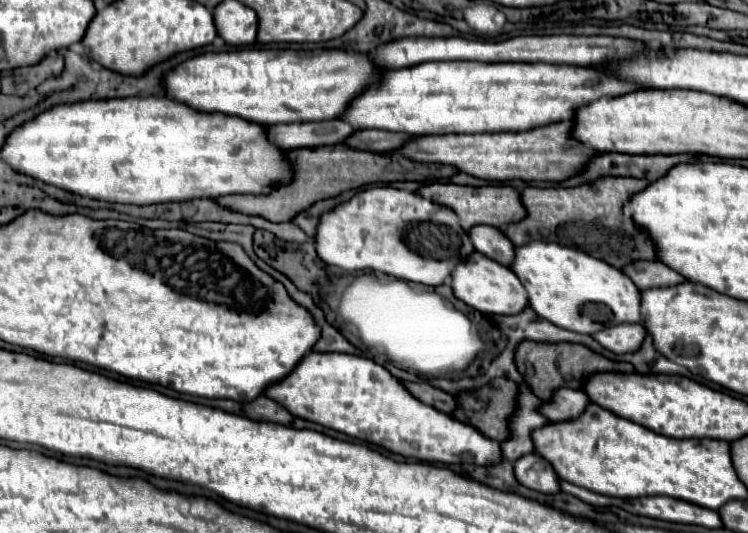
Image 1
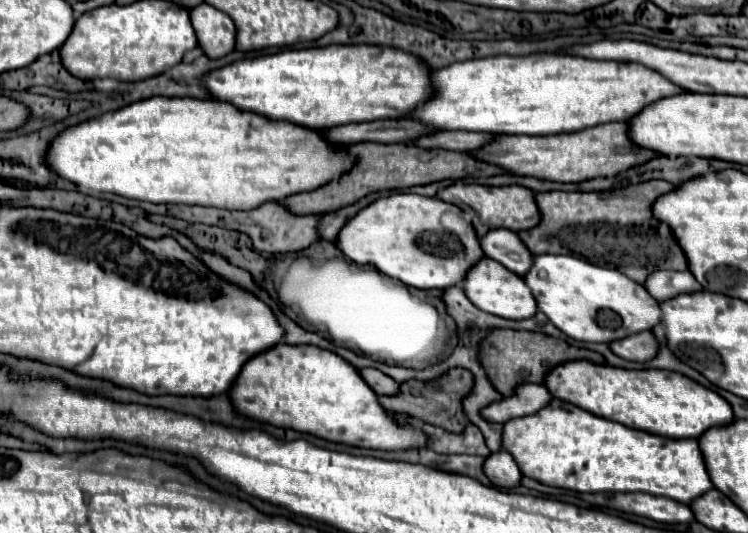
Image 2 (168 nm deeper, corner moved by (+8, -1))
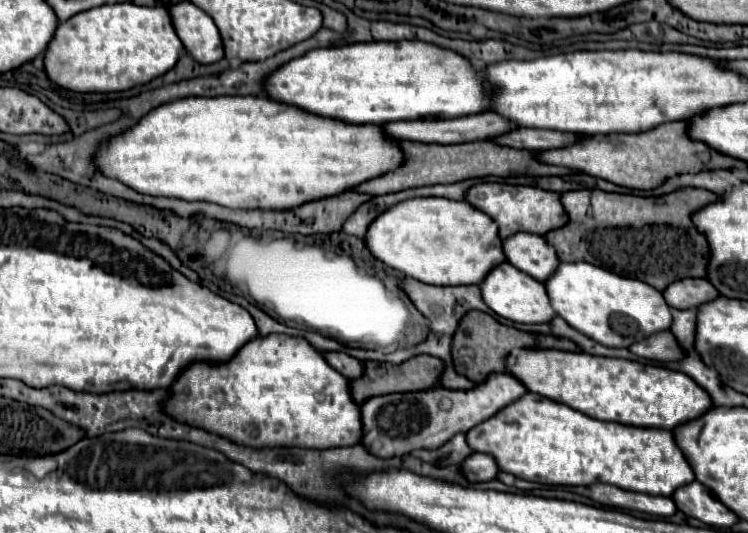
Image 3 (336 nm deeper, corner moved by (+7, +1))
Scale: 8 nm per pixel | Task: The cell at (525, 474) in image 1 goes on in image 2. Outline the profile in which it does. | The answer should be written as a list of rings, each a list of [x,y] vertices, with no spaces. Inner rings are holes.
[[[505,451],[491,453],[483,463],[483,471],[497,487],[515,487],[521,481],[521,471],[517,469],[517,463]]]

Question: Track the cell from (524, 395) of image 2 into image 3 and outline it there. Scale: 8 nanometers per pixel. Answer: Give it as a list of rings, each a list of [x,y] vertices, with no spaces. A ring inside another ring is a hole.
[[[510,373],[490,375],[486,383],[474,387],[474,391],[450,391],[444,387],[418,391],[418,393],[394,393],[372,397],[362,405],[364,437],[362,445],[378,457],[398,457],[414,449],[436,449],[446,443],[454,433],[470,431],[484,419],[496,415],[502,407],[518,401],[528,389]]]

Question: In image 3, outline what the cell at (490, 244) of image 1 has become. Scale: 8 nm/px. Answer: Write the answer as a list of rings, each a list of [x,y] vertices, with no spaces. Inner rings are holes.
[[[516,233],[510,235],[502,243],[504,257],[516,269],[528,273],[536,281],[546,281],[550,273],[554,273],[558,265],[556,251],[538,235],[532,233]]]

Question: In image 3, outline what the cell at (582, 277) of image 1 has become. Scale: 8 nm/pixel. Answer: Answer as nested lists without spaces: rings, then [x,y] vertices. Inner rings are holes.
[[[558,263],[556,271],[544,281],[544,287],[554,311],[570,327],[606,347],[630,347],[652,333],[666,331],[672,323],[670,307],[660,291],[590,263]]]

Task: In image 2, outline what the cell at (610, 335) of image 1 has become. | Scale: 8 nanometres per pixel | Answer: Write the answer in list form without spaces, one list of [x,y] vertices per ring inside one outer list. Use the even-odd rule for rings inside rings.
[[[653,331],[635,333],[633,337],[627,337],[625,341],[615,341],[609,347],[615,355],[619,355],[627,361],[639,361],[639,363],[651,361],[659,351],[659,343],[657,343]]]

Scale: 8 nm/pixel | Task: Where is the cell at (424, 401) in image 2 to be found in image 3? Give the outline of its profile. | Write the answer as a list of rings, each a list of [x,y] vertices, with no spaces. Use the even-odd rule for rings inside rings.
[[[420,355],[414,357],[402,365],[390,365],[390,363],[364,363],[366,365],[366,373],[364,377],[356,379],[350,383],[352,387],[352,397],[358,405],[362,405],[366,399],[374,397],[374,395],[390,395],[390,393],[406,393],[406,391],[426,391],[426,389],[434,389],[440,387],[440,375],[444,373],[444,363],[438,357],[428,357],[428,355]]]

